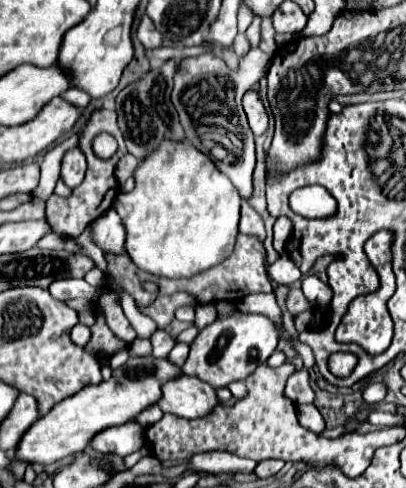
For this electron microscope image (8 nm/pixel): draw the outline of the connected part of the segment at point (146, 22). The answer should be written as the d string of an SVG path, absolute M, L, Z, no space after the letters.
M143 16L143 18L141 18L139 30L137 30L137 38L139 38L139 42L141 42L147 50L161 48L161 44L163 44L163 36L155 30L153 22L151 22L147 16Z

